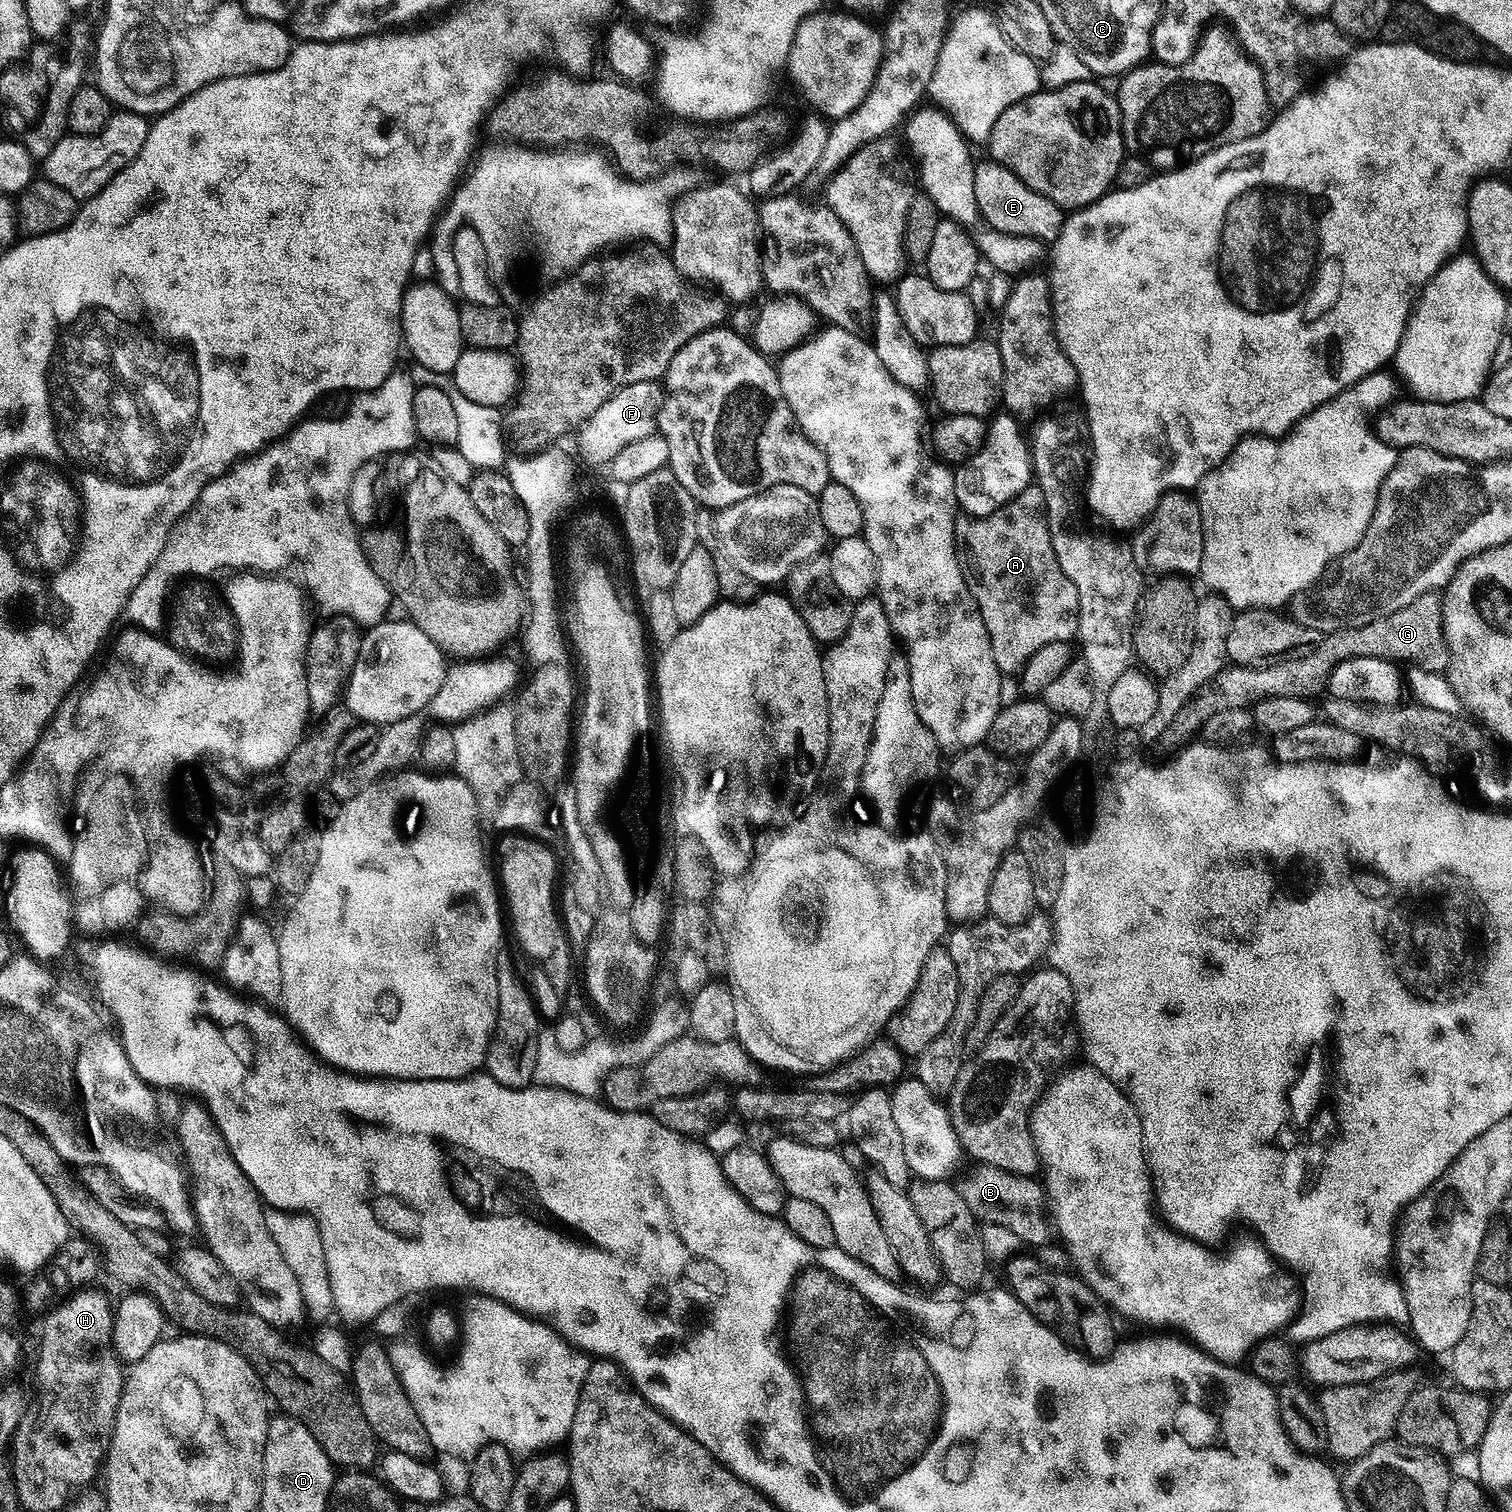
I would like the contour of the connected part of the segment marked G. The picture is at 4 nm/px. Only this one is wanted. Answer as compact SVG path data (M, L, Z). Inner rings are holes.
M1427 592L1414 598L1414 602L1410 602L1408 606L1402 606L1402 610L1394 610L1394 614L1379 616L1374 618L1374 622L1366 622L1362 626L1338 628L1335 632L1327 633L1316 648L1306 653L1297 654L1287 660L1280 660L1276 664L1268 664L1265 668L1244 668L1244 700L1249 706L1253 706L1260 700L1271 696L1316 698L1320 691L1323 693L1327 689L1328 679L1334 666L1350 658L1382 658L1400 666L1419 666L1426 671L1443 673L1448 666L1448 647L1445 645L1442 632L1440 596L1436 592Z

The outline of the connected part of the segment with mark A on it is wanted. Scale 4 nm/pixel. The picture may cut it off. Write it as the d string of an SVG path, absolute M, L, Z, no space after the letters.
M1037 486L1023 488L1012 500L991 512L989 516L971 517L960 514L956 517L956 547L962 553L964 580L970 594L982 614L986 634L990 638L990 650L994 650L994 662L1001 674L1019 674L1024 664L1042 646L1059 640L1071 641L1079 626L1078 591L1074 583L1062 572L1051 545L1047 528L1046 502Z

